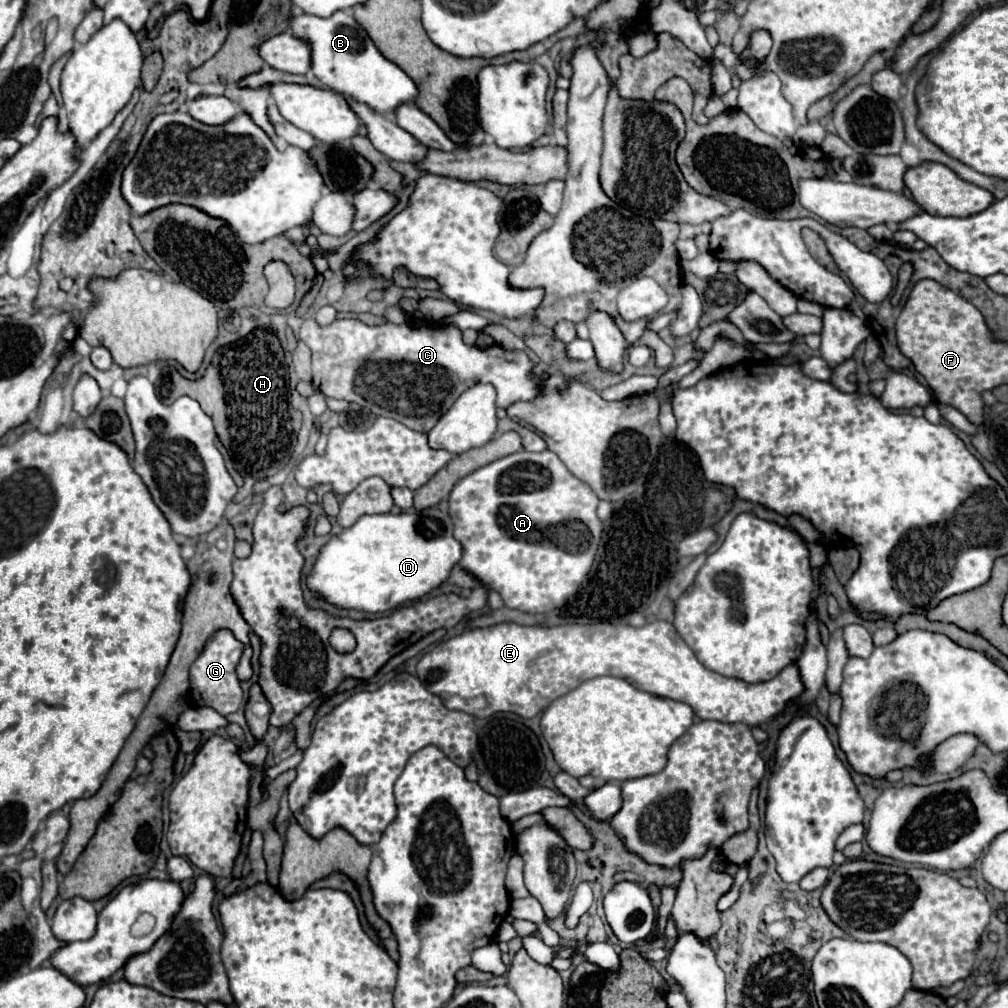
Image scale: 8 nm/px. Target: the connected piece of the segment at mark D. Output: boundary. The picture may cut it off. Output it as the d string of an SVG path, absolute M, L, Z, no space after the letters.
M438 508L362 516L320 548L306 586L336 608L376 614L426 596L448 578L460 556L462 544L452 536L452 520Z

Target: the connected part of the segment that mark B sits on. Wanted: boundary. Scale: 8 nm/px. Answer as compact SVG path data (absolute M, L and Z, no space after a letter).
M336 12L330 18L318 18L310 14L292 16L292 34L304 38L312 46L312 70L316 78L344 96L368 104L374 112L386 116L396 112L402 104L414 104L418 96L418 86L414 80L394 62L384 58L384 54L374 46L366 30L346 12Z

